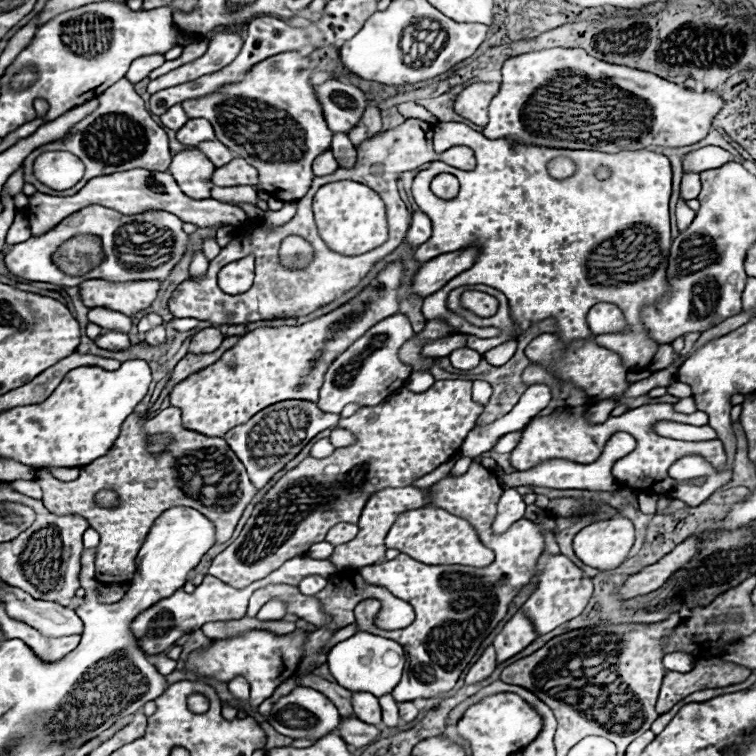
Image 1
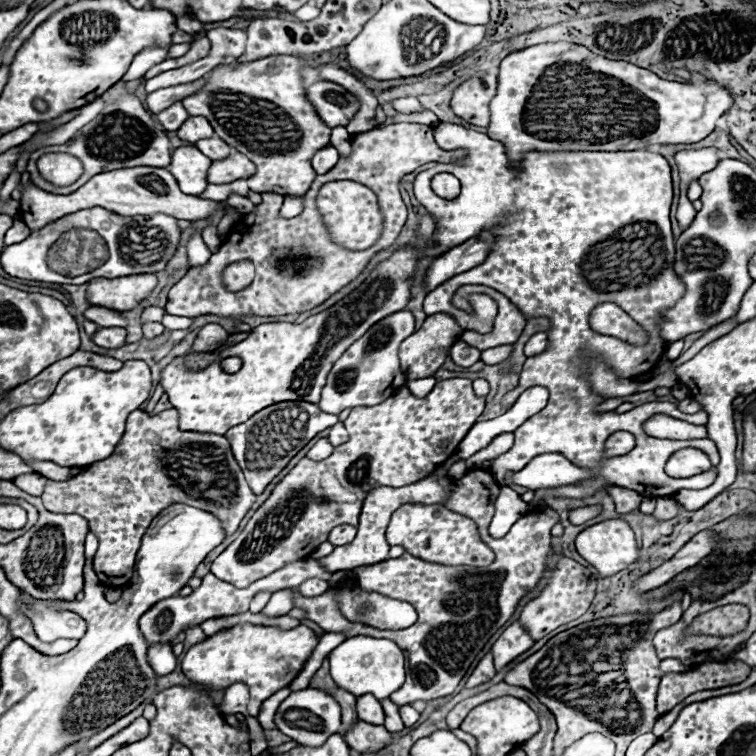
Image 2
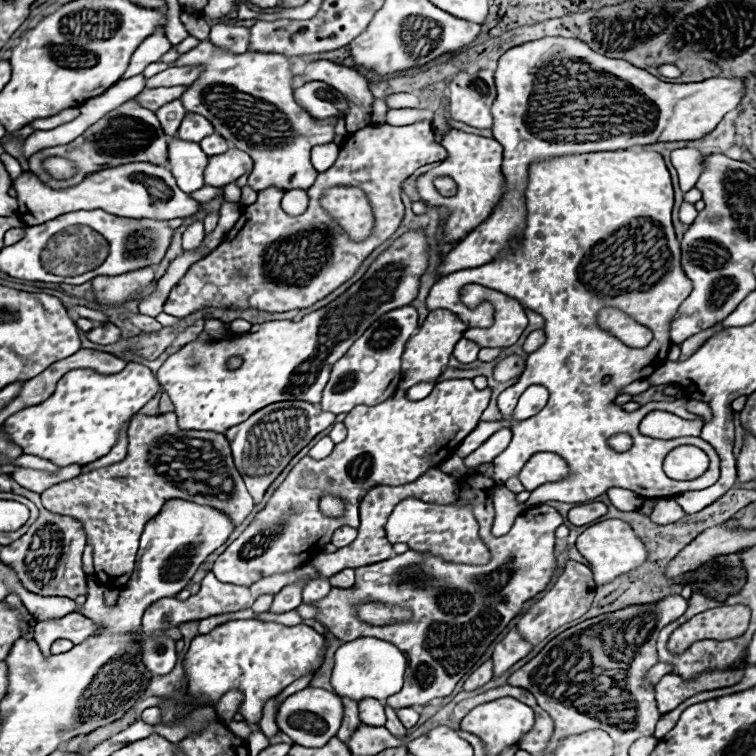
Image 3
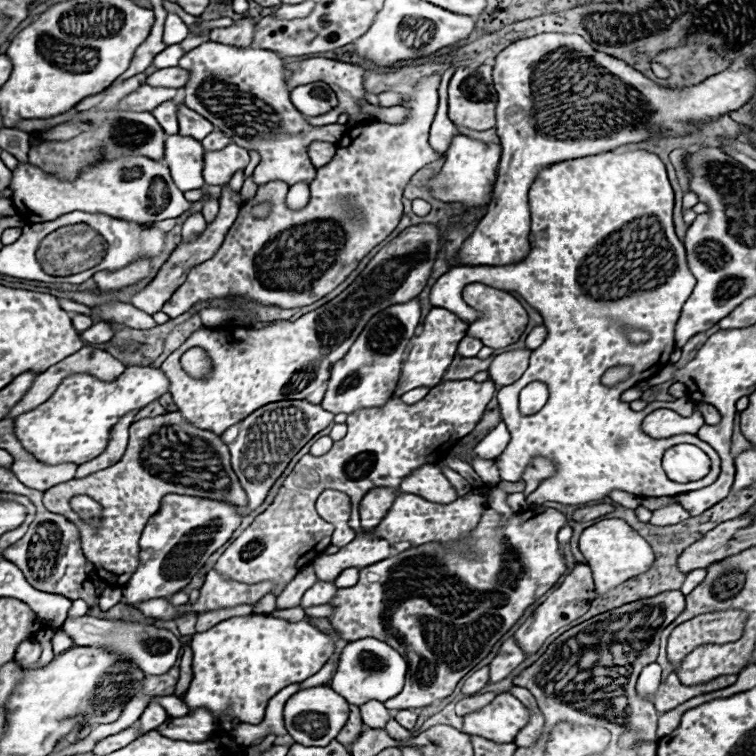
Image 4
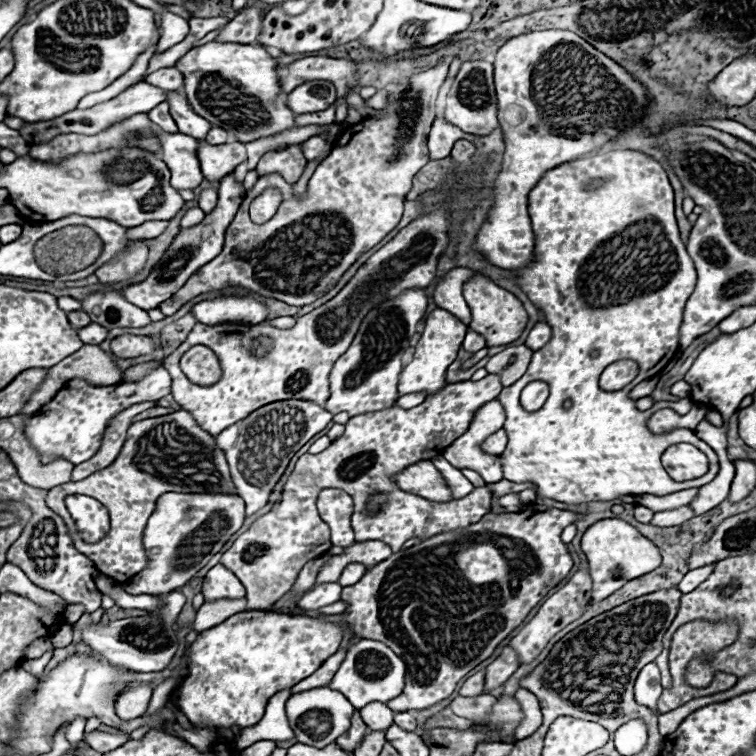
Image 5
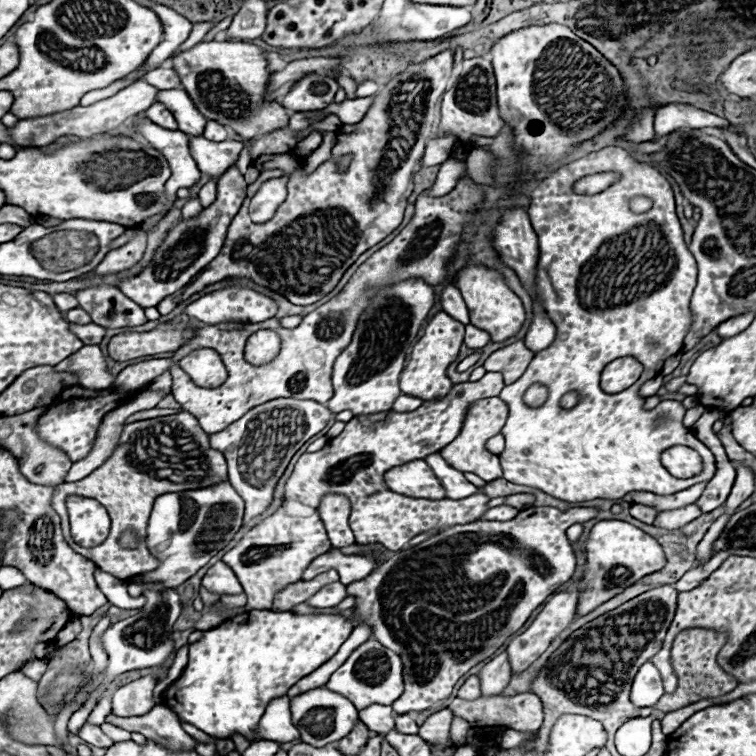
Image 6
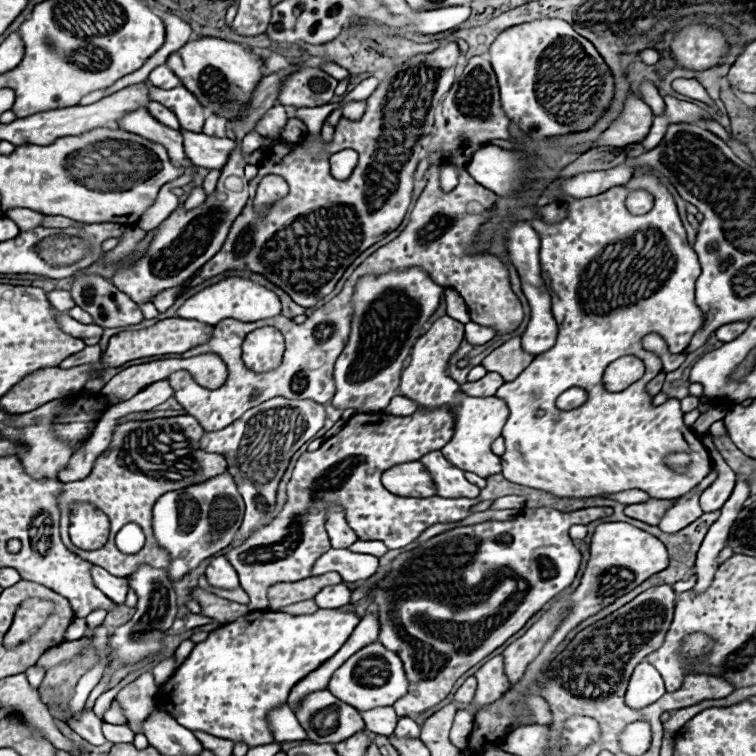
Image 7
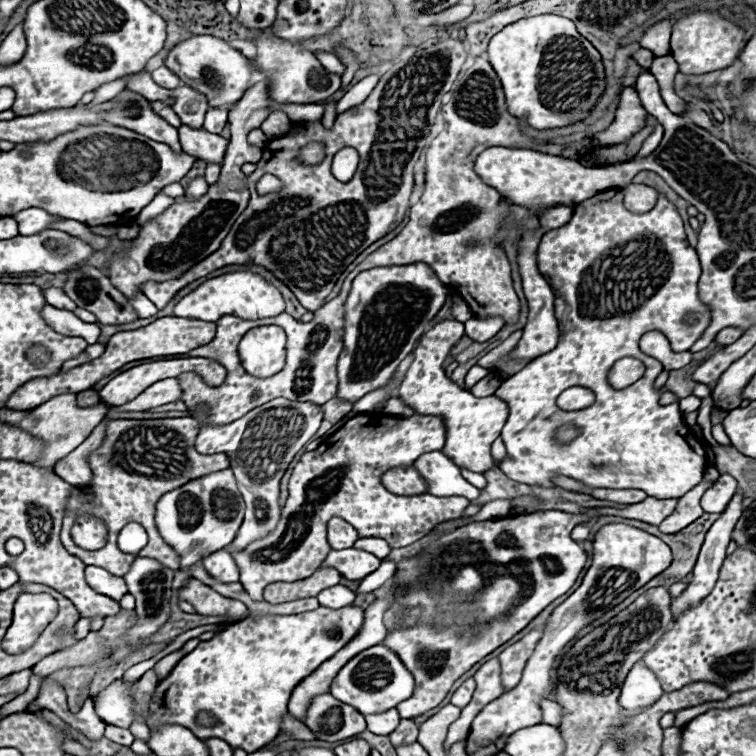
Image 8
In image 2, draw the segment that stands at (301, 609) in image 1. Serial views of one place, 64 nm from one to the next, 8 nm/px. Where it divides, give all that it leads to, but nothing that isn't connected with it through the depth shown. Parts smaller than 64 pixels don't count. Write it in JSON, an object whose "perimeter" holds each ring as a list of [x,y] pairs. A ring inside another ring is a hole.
{"perimeter":[[[472,468],[466,472],[464,478],[450,482],[448,498],[444,502],[446,508],[456,510],[458,514],[468,516],[476,522],[482,540],[496,554],[496,560],[490,566],[442,566],[434,562],[424,562],[410,554],[402,554],[400,558],[354,570],[362,590],[382,592],[384,596],[390,596],[394,600],[410,602],[416,608],[418,620],[410,628],[378,630],[362,622],[348,622],[340,614],[332,592],[316,598],[304,598],[296,588],[290,588],[294,592],[294,608],[302,608],[306,612],[306,618],[316,622],[324,632],[388,638],[410,654],[410,670],[406,670],[406,682],[394,694],[390,694],[390,700],[394,700],[394,704],[398,706],[412,704],[416,700],[436,700],[452,694],[478,652],[490,640],[490,636],[512,616],[518,600],[538,584],[546,570],[546,556],[550,552],[550,528],[558,522],[558,514],[552,508],[542,506],[520,518],[506,536],[492,538],[488,534],[488,524],[495,513],[494,501],[499,492],[500,484],[488,470]],[[258,592],[258,594],[252,598],[252,602],[250,602],[250,612],[252,612],[252,614],[258,614],[258,612],[268,604],[270,596],[270,592]]]}

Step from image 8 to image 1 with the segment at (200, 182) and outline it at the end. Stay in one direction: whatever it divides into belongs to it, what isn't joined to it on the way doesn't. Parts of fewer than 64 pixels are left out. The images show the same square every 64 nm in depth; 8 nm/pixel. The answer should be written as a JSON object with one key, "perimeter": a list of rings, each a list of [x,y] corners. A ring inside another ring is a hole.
{"perimeter":[[[194,252],[194,258],[192,258],[192,264],[190,264],[190,276],[192,278],[198,278],[198,276],[204,276],[208,270],[208,260],[204,256],[204,252]]]}

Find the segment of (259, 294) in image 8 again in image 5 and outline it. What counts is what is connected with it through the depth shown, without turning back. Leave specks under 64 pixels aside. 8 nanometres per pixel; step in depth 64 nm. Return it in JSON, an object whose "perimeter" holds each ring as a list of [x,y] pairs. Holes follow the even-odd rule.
{"perimeter":[[[220,296],[216,300],[204,300],[192,308],[198,322],[214,326],[222,322],[262,322],[268,308],[254,296]]]}

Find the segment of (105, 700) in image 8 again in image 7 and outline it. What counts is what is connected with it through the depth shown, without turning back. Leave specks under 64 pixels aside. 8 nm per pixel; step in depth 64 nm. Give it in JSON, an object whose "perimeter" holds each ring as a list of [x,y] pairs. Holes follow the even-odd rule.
{"perimeter":[[[112,702],[110,710],[104,714],[104,722],[110,722],[110,724],[124,724],[126,722],[126,716],[122,714],[122,710],[116,702]]]}

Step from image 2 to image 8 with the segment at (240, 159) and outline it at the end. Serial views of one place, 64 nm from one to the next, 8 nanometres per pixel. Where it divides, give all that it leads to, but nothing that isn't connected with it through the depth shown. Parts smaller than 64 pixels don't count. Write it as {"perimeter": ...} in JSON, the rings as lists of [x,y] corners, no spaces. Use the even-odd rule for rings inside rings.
{"perimeter":[[[180,126],[180,144],[182,150],[198,160],[204,160],[208,164],[220,164],[224,160],[226,148],[230,144],[230,140],[222,138],[222,136],[214,136],[206,130],[192,130],[188,126]]]}

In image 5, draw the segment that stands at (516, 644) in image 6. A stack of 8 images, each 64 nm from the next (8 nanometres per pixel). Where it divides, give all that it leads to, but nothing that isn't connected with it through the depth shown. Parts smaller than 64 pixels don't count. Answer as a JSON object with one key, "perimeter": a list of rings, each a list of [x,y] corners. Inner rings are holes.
{"perimeter":[[[578,570],[558,592],[554,592],[542,606],[540,610],[536,612],[536,616],[526,624],[522,626],[522,630],[510,640],[510,646],[518,652],[518,658],[520,658],[520,664],[528,664],[532,662],[542,650],[544,646],[548,644],[548,640],[560,632],[562,628],[566,628],[570,622],[578,620],[584,612],[586,612],[586,606],[590,602],[590,594],[592,594],[592,578],[588,574],[588,570]]]}

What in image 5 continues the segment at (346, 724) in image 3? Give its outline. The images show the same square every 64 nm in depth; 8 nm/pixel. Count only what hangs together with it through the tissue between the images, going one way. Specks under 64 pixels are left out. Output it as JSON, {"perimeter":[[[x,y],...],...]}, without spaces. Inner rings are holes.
{"perimeter":[[[358,710],[352,714],[352,726],[348,728],[348,732],[344,732],[342,736],[338,736],[336,738],[336,744],[340,746],[340,748],[344,748],[346,752],[352,752],[358,744],[360,744],[360,740],[362,740],[362,736],[368,732],[368,726],[362,722],[362,718],[360,718],[360,714],[358,714]]]}

